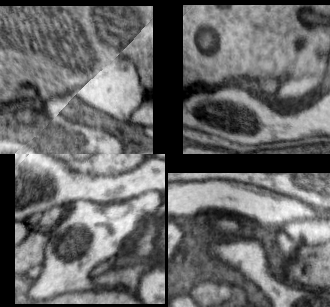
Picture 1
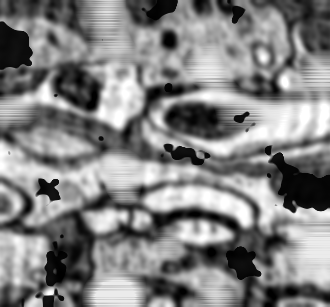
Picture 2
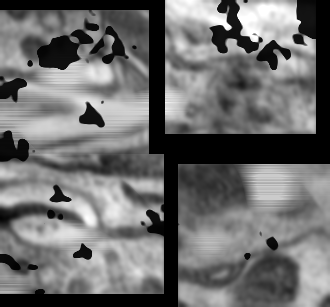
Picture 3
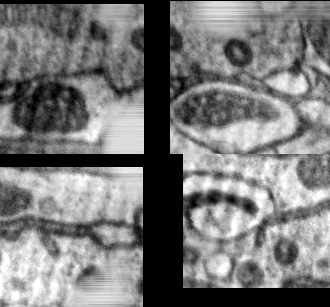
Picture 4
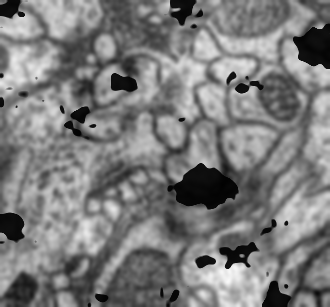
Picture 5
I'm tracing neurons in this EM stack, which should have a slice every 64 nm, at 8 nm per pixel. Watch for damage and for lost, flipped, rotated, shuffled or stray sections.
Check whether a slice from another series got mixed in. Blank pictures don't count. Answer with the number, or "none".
5

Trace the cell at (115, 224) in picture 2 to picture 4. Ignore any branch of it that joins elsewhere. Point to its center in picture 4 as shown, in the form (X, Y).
(110, 236)

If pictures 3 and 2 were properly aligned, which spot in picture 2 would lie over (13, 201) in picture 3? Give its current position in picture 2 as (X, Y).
(172, 205)

